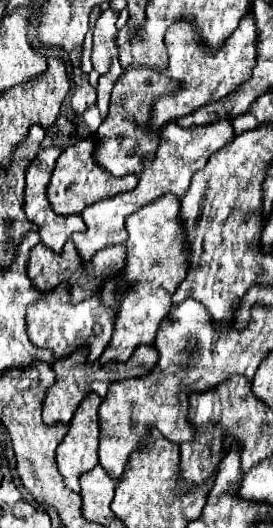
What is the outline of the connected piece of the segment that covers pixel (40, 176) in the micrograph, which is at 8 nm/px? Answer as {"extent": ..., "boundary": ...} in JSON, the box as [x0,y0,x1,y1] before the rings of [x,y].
{"extent":[25,148,85,252],"boundary":[[[45,148],[39,152],[37,160],[29,166],[27,170],[27,186],[25,186],[25,214],[29,218],[29,222],[33,222],[39,228],[39,236],[41,242],[45,242],[45,246],[49,246],[55,252],[61,252],[63,244],[71,238],[73,232],[83,232],[85,230],[85,222],[81,216],[59,216],[53,212],[49,200],[47,200],[47,184],[51,178],[51,172],[55,168],[57,158],[61,156],[61,148]]]}

